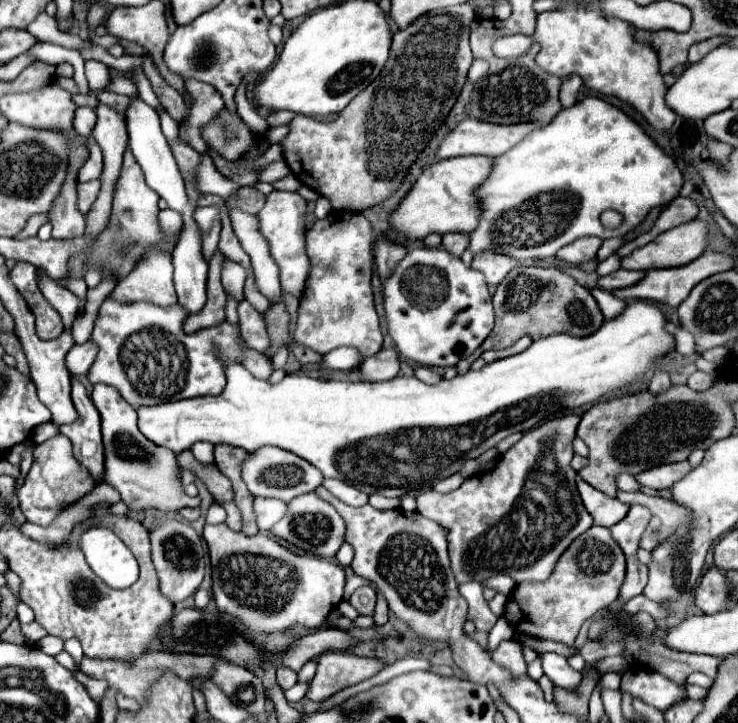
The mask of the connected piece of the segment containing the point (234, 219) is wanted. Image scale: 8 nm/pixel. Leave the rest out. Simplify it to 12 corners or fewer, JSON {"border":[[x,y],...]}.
{"border":[[232,206],[235,235],[250,256],[258,290],[278,300],[280,272],[257,215]]}

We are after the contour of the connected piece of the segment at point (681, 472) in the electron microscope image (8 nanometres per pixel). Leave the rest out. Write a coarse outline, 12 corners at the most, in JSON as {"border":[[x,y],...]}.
{"border":[[688,462],[662,464],[636,476],[638,484],[662,490],[690,472]]}

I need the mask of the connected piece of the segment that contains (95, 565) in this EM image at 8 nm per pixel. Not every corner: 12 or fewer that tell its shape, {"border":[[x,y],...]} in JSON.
{"border":[[108,528],[82,534],[90,568],[112,588],[138,580],[138,562]]}

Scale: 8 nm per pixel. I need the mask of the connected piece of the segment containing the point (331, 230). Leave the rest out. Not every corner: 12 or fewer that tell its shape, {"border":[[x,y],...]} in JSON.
{"border":[[370,222],[306,230],[312,268],[294,340],[318,354],[382,348]]}

